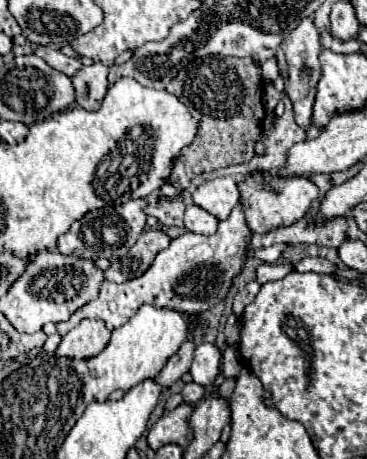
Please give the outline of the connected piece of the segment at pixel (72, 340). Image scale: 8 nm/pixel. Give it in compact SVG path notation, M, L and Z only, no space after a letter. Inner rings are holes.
M83 319L75 329L71 329L63 337L55 355L87 359L101 353L107 347L109 339L111 331L101 319Z

